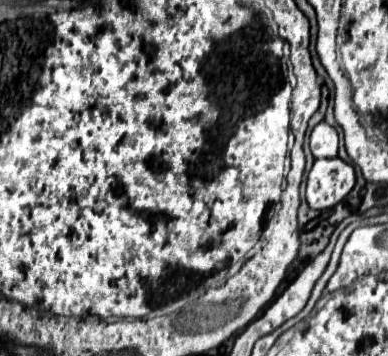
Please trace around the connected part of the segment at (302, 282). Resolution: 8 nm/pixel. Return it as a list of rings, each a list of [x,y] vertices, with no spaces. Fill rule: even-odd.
[[[335,239],[329,243],[329,247],[323,253],[319,253],[309,265],[305,265],[305,269],[299,273],[299,277],[279,297],[273,299],[273,303],[263,311],[261,317],[257,317],[257,319],[261,319],[261,337],[275,331],[277,327],[281,327],[287,319],[295,317],[307,305],[313,285],[323,275],[327,263],[329,263],[333,245],[335,245]]]

